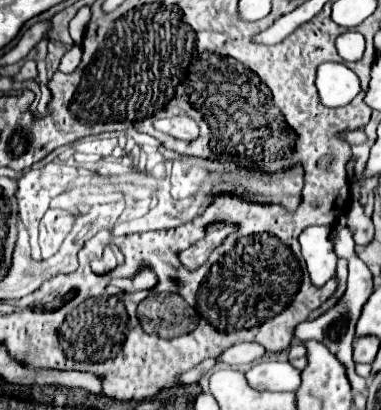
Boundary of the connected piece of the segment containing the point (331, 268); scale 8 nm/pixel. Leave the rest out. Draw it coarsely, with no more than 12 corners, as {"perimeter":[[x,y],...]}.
{"perimeter":[[309,226],[301,254],[313,286],[335,276],[335,234],[346,226]]}

